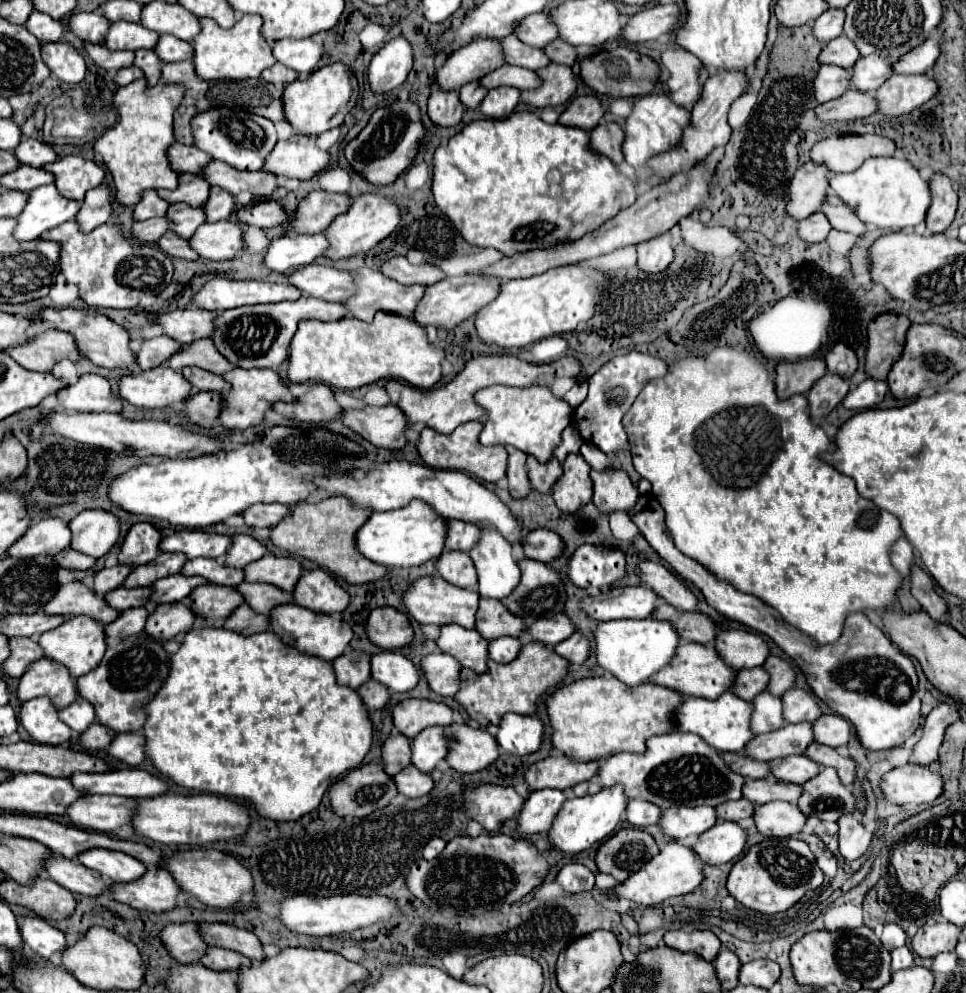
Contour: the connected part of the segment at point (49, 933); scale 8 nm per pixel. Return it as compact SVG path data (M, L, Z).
M38 915L18 917L18 927L20 927L24 945L44 959L48 959L52 953L58 953L66 947L64 933L58 931L56 927L48 925Z

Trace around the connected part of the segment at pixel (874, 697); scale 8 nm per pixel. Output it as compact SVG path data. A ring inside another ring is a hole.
M640 495L636 505L630 509L630 519L638 525L640 533L652 545L652 549L664 559L686 583L698 587L708 605L728 619L740 621L760 633L772 637L804 671L808 685L812 691L830 705L838 715L846 717L860 735L860 741L866 749L892 749L910 739L920 727L920 697L918 697L918 675L914 663L908 655L904 655L898 647L890 643L890 639L868 621L862 613L850 613L844 623L842 637L834 645L816 645L808 635L798 631L754 595L738 591L732 583L718 579L714 573L700 565L698 561L684 555L674 547L672 539L664 531L664 511L652 495ZM772 609L772 615L770 615Z

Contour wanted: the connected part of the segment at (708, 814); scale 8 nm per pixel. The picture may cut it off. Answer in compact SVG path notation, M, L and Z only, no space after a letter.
M670 807L662 813L660 825L672 840L692 847L704 831L714 827L716 819L714 807Z

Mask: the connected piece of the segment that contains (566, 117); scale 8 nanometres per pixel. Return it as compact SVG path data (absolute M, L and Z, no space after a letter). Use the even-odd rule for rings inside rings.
M588 95L588 97L576 97L568 109L560 115L560 121L562 125L570 125L570 127L582 127L586 131L592 131L600 119L604 117L606 109L602 105L602 101L594 95Z

